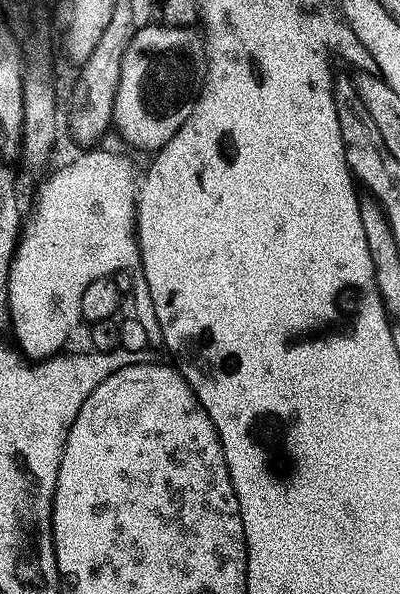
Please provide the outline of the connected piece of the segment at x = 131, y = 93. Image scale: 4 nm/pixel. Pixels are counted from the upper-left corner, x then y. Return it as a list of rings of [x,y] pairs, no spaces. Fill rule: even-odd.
[[[147,24],[126,46],[112,99],[114,132],[136,148],[159,150],[183,126],[206,71],[206,41],[195,27]]]

